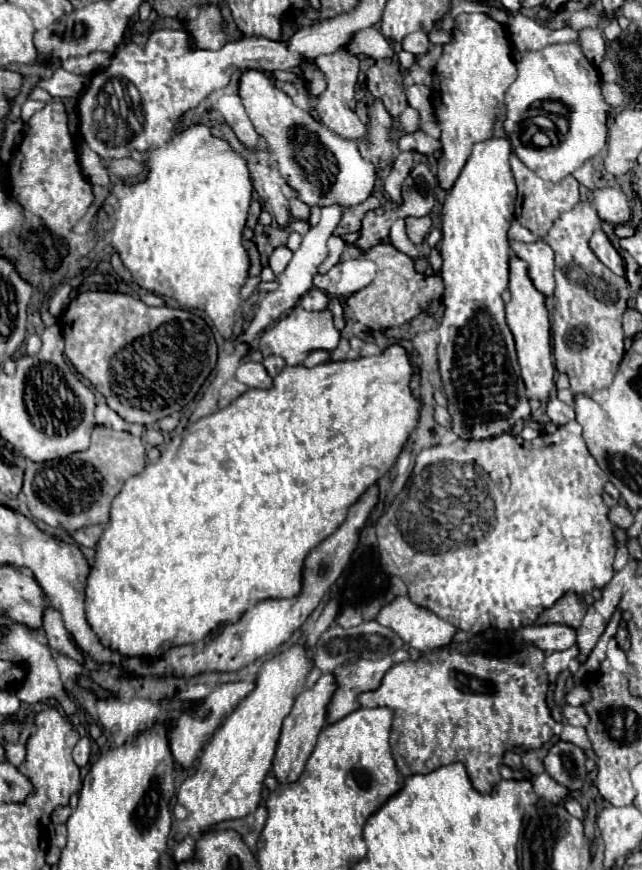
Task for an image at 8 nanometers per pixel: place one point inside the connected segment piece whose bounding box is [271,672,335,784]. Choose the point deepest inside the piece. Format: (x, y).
(309, 713)

